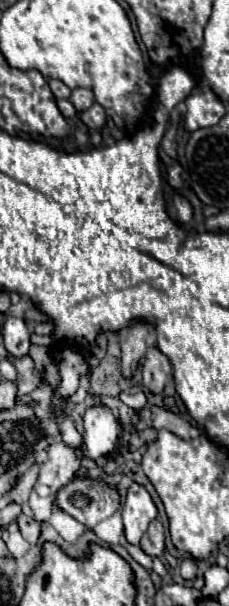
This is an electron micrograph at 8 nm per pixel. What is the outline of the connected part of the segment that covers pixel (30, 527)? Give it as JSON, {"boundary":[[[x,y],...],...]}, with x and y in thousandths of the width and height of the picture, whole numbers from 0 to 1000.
{"boundary":[[[92,848],[92,851],[74,855],[74,865],[83,865],[92,884],[100,884],[127,898],[153,898],[162,888],[170,888],[170,861],[162,861],[144,851]]]}

